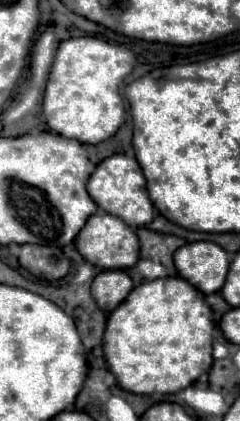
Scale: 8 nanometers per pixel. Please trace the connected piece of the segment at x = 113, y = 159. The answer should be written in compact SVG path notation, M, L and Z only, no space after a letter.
M121 153L121 155L111 155L111 157L103 159L97 165L95 173L89 177L87 191L101 209L105 209L107 213L111 213L115 217L121 217L131 227L149 225L153 221L155 207L149 201L149 193L145 189L145 177L141 173L141 167L133 157L127 157Z

